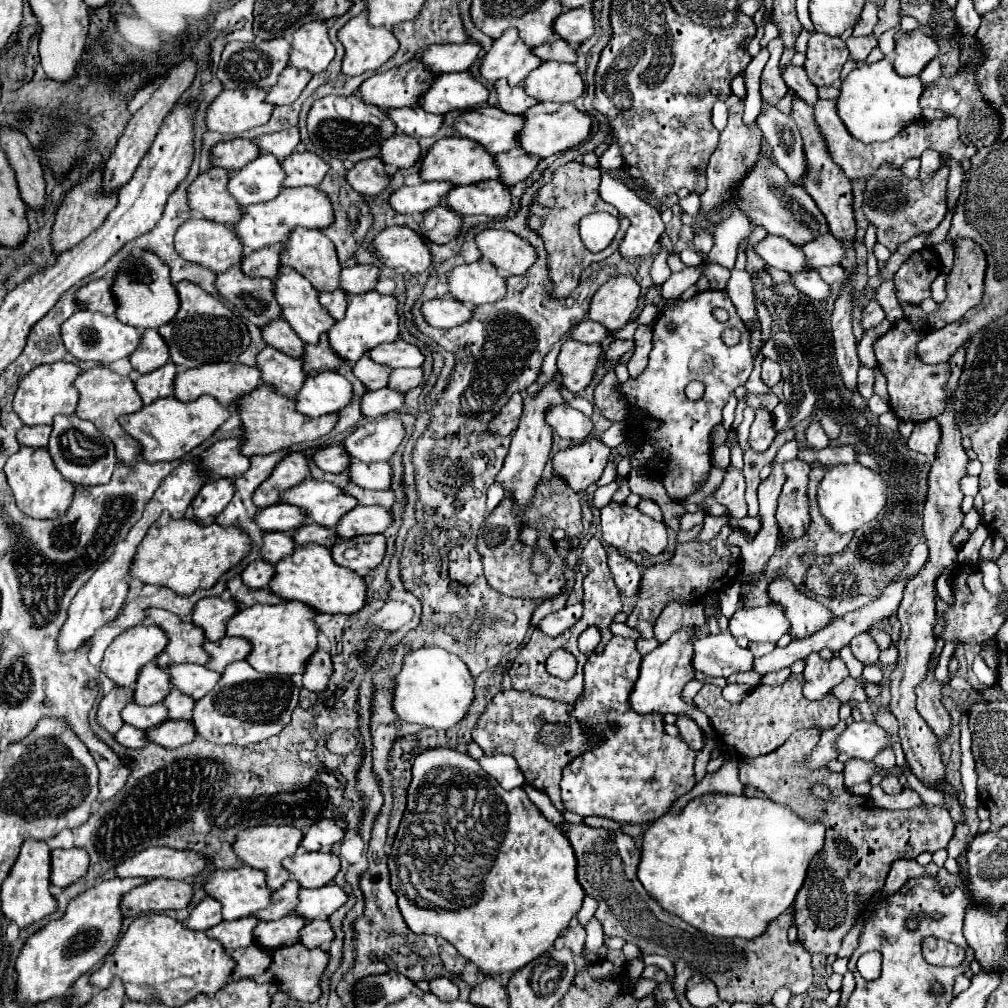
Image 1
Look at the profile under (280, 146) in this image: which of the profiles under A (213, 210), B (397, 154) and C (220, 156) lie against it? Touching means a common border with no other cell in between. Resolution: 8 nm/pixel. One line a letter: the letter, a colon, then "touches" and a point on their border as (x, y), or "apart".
A: apart
B: apart
C: touches (255, 145)

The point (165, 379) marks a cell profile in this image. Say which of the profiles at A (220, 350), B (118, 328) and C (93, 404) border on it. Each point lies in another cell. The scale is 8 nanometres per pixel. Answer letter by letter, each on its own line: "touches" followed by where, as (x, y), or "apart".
A: touches (174, 364)
B: apart
C: touches (138, 393)

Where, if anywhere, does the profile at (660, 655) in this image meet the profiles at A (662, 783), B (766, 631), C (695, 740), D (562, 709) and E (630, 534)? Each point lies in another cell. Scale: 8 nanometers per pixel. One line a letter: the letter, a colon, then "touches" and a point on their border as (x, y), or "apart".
A: touches (630, 693)
B: apart
C: touches (692, 720)
D: apart
E: apart

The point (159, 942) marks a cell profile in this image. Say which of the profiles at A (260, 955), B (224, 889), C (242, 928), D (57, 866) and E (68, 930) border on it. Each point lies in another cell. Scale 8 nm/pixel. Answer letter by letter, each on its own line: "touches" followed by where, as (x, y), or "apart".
A: touches (232, 964)
B: apart
C: touches (217, 940)
D: apart
E: touches (106, 955)

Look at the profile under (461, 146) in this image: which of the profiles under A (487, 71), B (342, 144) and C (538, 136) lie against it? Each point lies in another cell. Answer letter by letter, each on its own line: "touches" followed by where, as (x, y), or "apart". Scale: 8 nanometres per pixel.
A: apart
B: apart
C: apart

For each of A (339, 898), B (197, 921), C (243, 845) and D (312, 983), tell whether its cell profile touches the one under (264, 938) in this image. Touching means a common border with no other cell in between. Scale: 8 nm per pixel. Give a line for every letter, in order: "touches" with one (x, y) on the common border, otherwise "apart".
A: touches (299, 916)
B: apart
C: apart
D: touches (285, 945)

